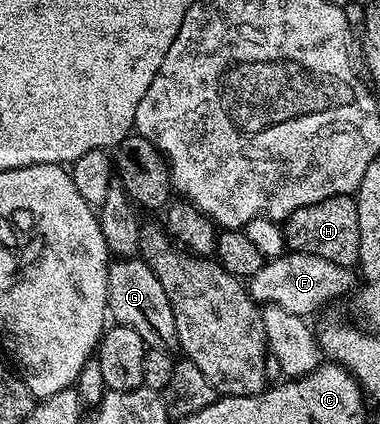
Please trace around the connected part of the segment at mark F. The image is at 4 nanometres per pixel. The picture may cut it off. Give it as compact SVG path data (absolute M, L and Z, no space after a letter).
M286 251L282 256L266 259L259 274L248 277L247 291L258 305L282 307L291 315L309 318L312 312L319 311L328 300L344 292L352 293L358 287L357 280L358 273L352 267L336 264L315 254Z

